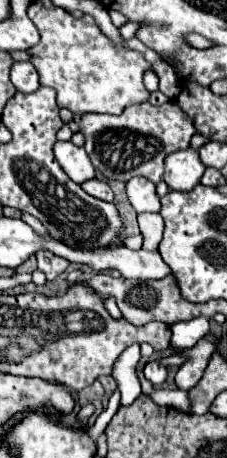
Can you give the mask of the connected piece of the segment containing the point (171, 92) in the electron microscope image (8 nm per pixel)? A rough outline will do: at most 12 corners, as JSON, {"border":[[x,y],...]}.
{"border":[[138,38],[128,40],[126,46],[138,50],[154,64],[160,78],[160,90],[170,100],[180,92],[174,70],[158,58],[154,50]]}

